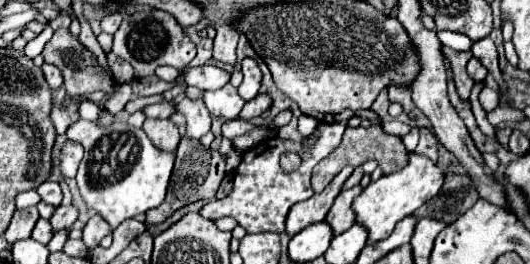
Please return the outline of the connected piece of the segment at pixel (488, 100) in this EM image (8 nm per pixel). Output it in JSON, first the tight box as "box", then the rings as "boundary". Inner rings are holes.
{"box":[479,87,499,111],"boundary":[[[483,87],[483,93],[479,95],[479,101],[483,103],[483,109],[487,109],[487,111],[495,109],[495,107],[497,107],[497,99],[499,99],[499,95],[497,95],[493,89]]]}

